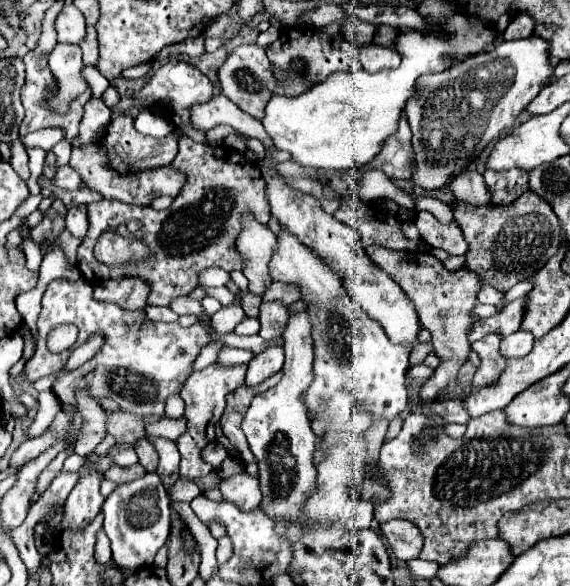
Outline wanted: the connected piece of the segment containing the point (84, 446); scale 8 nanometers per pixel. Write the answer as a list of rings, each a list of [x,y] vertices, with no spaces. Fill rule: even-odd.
[[[77,390],[75,392],[79,414],[83,418],[79,440],[75,444],[75,454],[85,456],[97,448],[97,444],[107,436],[107,412],[101,408],[101,404],[87,392]]]

